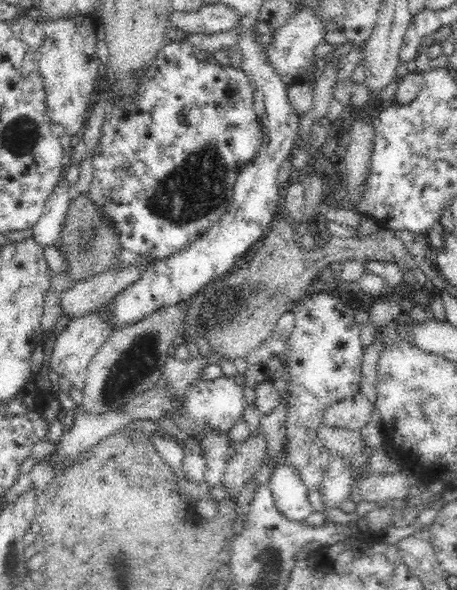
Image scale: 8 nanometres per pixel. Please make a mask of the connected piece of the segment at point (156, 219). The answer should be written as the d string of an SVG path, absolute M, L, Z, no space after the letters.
M185 39L181 42L169 41L159 51L156 61L142 77L137 96L124 98L121 102L107 105L99 147L95 149L95 155L93 155L94 176L89 195L92 203L99 206L99 212L103 214L103 218L107 218L119 230L119 242L123 249L146 255L153 260L167 259L191 245L221 219L232 199L234 184L239 172L257 157L263 145L265 135L261 124L258 123L257 112L255 112L254 93L254 88L247 80L247 75L241 69L223 67L212 57L207 57L201 50L191 46L191 43Z

